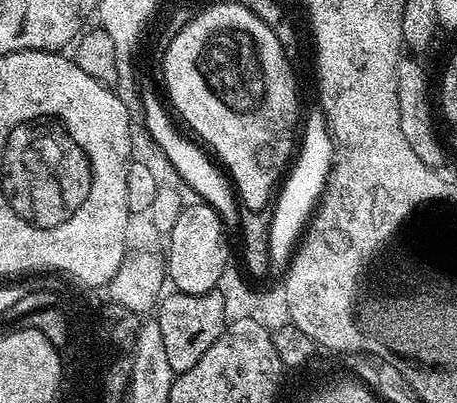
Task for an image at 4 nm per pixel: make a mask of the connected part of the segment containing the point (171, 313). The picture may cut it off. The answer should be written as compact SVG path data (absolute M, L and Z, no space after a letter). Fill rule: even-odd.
M173 290L160 297L155 308L155 319L159 322L159 330L163 334L163 346L167 349L167 359L171 362L174 374L191 370L203 354L207 354L211 342L223 334L227 323L224 302L220 292L214 290L207 294L183 294Z

